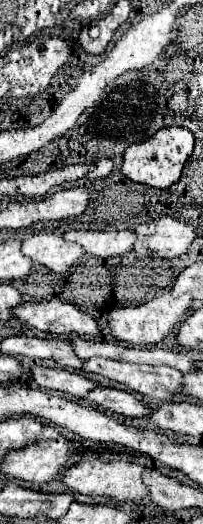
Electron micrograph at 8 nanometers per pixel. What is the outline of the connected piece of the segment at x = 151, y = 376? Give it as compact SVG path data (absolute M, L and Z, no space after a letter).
M91 357L83 363L83 371L103 375L115 383L127 385L129 391L155 397L161 401L171 401L181 385L183 373L173 367L149 367L133 365L123 361L111 361L103 357Z

